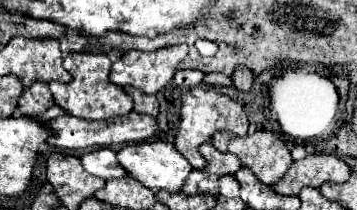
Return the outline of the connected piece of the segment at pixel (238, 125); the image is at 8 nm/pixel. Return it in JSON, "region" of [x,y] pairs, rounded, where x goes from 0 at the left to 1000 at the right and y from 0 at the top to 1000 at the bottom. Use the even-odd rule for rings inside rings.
{"region":[[[555,405],[555,414],[532,414],[527,433],[515,433],[504,452],[510,510],[504,510],[504,595],[493,624],[493,710],[527,757],[527,776],[549,805],[549,795],[571,795],[577,767],[571,748],[555,729],[560,681],[588,671],[599,624],[644,624],[655,643],[689,643],[695,633],[695,557],[689,529],[678,519],[678,500],[655,471],[644,471],[639,452],[611,443],[605,424],[583,414],[583,405]]]}

